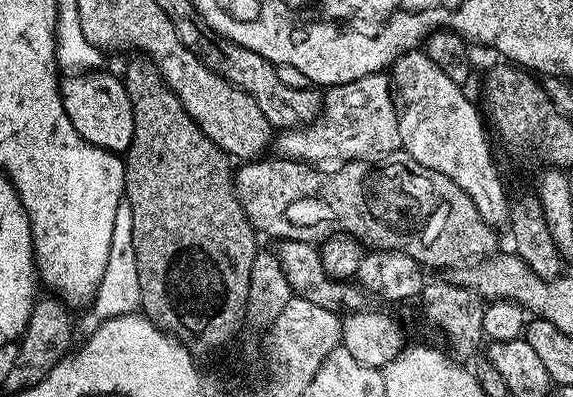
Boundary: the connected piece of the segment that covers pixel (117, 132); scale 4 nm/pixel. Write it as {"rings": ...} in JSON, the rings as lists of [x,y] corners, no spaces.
{"rings":[[[83,71],[67,76],[61,82],[64,111],[68,119],[72,119],[72,127],[76,127],[85,141],[109,153],[122,155],[129,149],[134,134],[132,103],[128,99],[125,80],[121,76],[113,77],[110,73],[102,72]]]}

